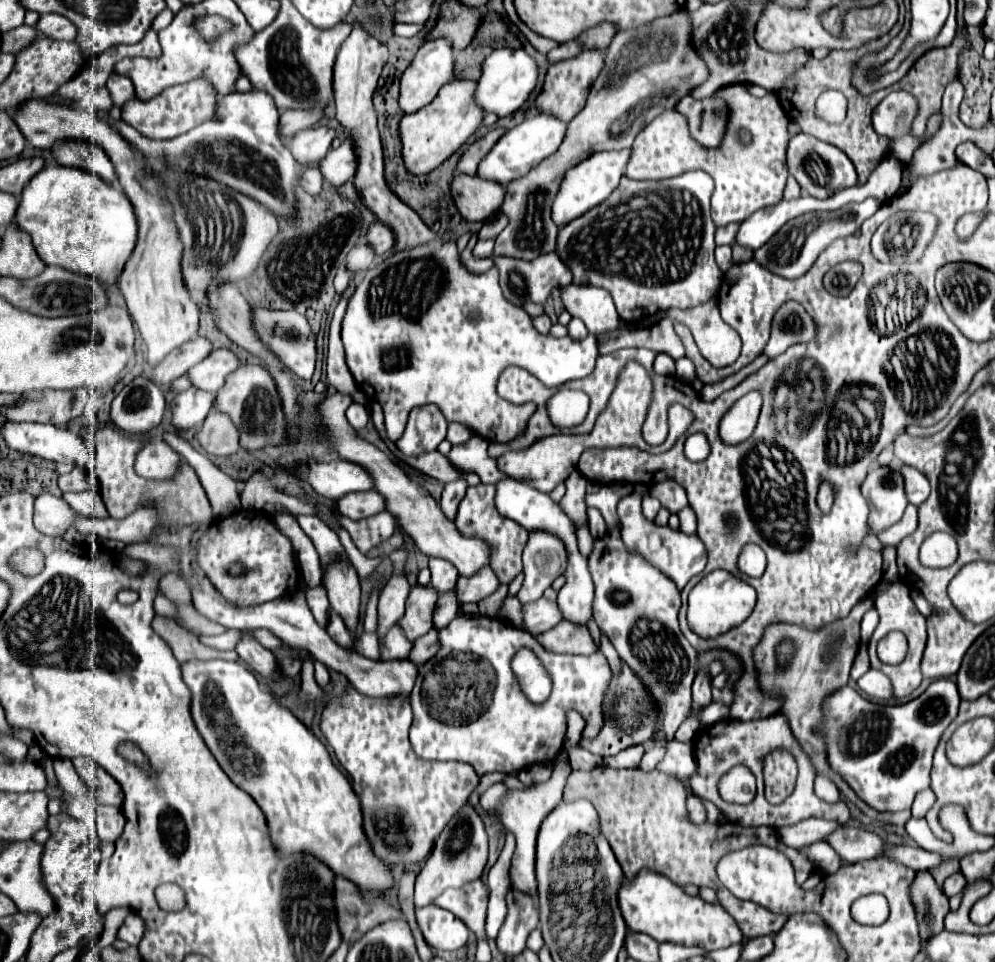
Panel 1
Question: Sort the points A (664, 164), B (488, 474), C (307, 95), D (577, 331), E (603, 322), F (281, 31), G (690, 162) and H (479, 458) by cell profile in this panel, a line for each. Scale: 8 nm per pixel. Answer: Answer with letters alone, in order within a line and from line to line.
A G
B H
C F
D
E

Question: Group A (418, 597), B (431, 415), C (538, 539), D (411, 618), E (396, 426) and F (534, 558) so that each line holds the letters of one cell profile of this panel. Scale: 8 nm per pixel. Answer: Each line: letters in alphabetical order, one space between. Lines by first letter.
A D
B
C F
E

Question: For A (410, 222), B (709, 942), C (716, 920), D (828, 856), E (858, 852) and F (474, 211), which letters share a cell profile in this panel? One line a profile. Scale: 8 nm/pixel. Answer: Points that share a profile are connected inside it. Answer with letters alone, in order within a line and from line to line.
A
B C
D
E
F

